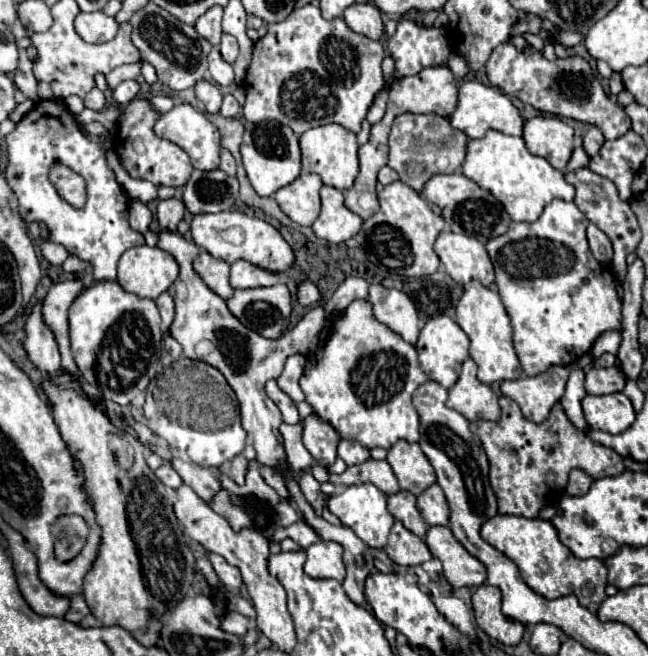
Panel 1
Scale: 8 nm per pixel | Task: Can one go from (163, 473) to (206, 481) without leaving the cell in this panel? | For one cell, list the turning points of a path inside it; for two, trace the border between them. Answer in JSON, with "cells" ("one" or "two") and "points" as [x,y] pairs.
{"cells":"two","points":[[169,462],[173,466],[173,469],[177,471],[179,477],[181,477],[181,479],[183,480],[183,484]]}

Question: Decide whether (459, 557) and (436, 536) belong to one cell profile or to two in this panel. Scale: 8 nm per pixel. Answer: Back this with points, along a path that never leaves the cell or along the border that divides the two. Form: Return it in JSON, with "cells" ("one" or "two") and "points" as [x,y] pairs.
{"cells":"one","points":[[441,550]]}

